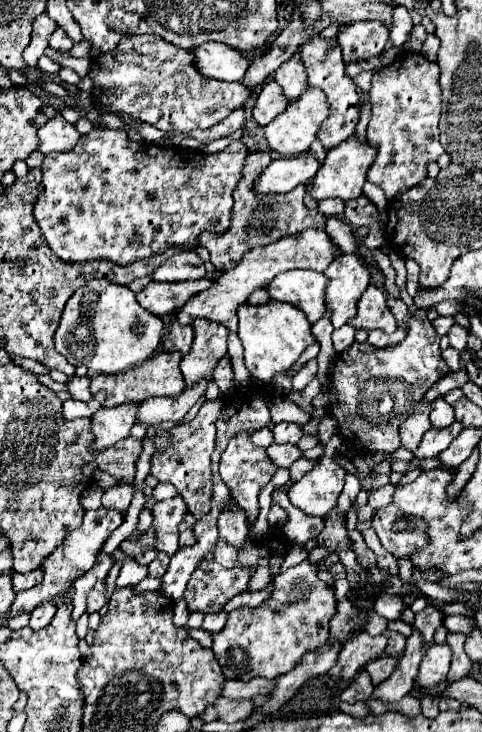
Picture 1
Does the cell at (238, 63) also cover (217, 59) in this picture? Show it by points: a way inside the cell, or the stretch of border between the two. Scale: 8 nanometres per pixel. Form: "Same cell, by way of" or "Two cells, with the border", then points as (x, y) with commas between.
Same cell, by way of (227, 64)

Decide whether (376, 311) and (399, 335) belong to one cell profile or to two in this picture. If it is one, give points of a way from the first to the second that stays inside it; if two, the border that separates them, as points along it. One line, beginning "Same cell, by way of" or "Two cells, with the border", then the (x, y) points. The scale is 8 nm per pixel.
Two cells, with the border (369, 332), (379, 330), (383, 333), (391, 334), (394, 333), (398, 329), (398, 327)

